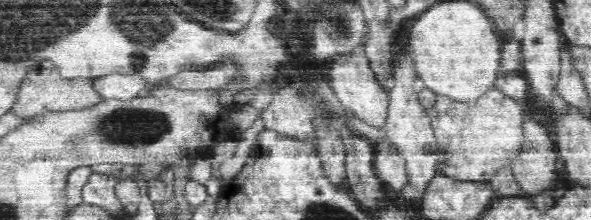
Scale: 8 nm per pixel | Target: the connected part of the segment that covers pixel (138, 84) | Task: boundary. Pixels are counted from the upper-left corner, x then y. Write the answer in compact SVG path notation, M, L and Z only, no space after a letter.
M111 73L111 75L98 77L97 79L92 79L92 81L92 88L103 99L131 99L139 96L141 92L144 92L149 87L147 82L143 81L143 78L139 76L127 77L127 75L121 75L121 73Z

